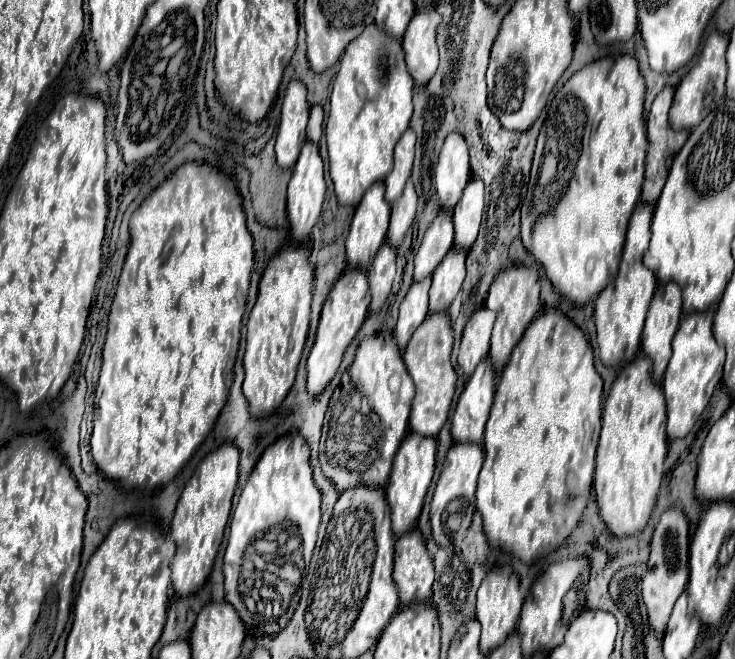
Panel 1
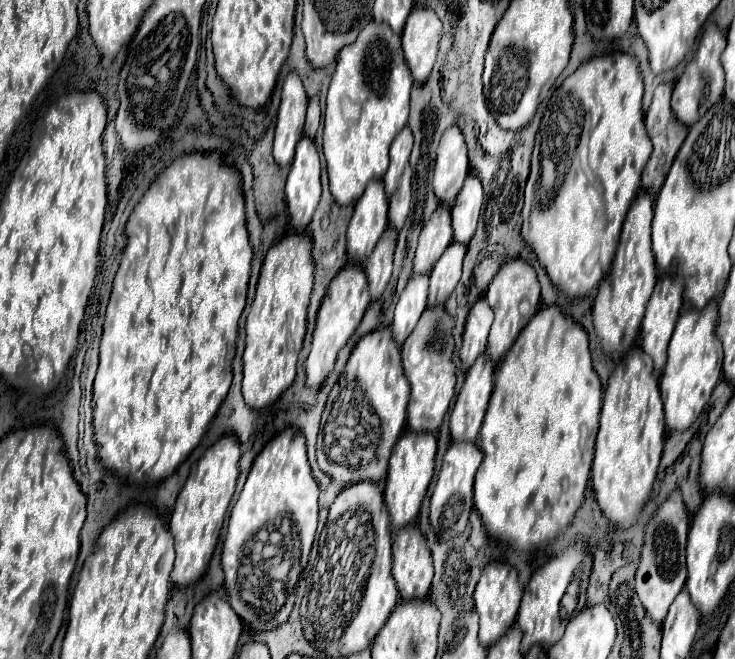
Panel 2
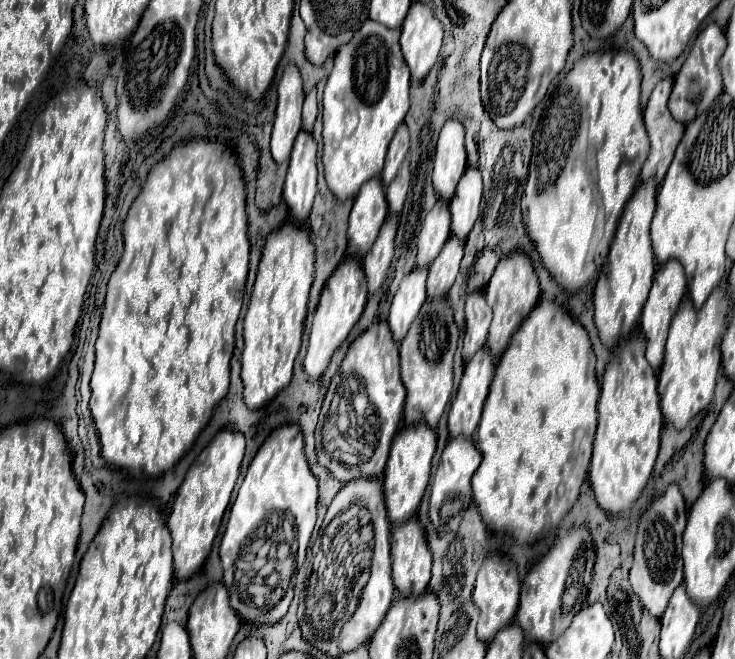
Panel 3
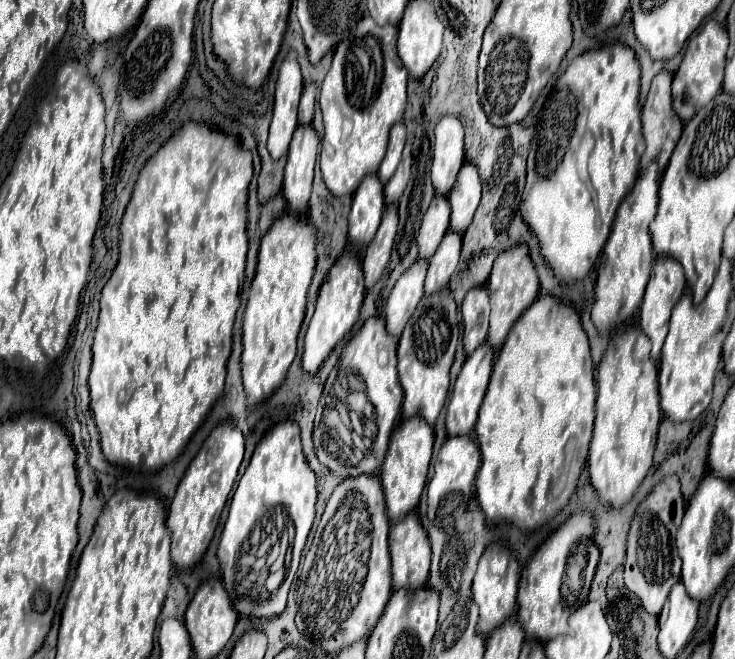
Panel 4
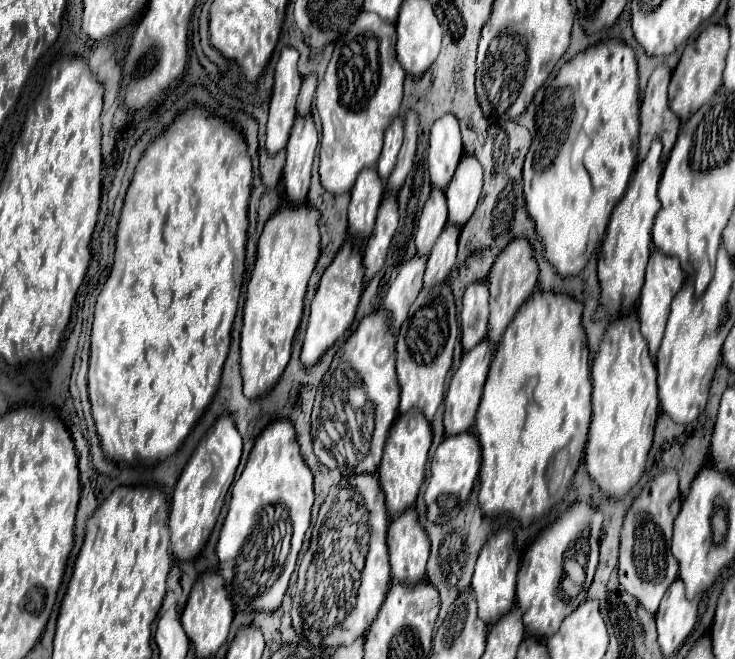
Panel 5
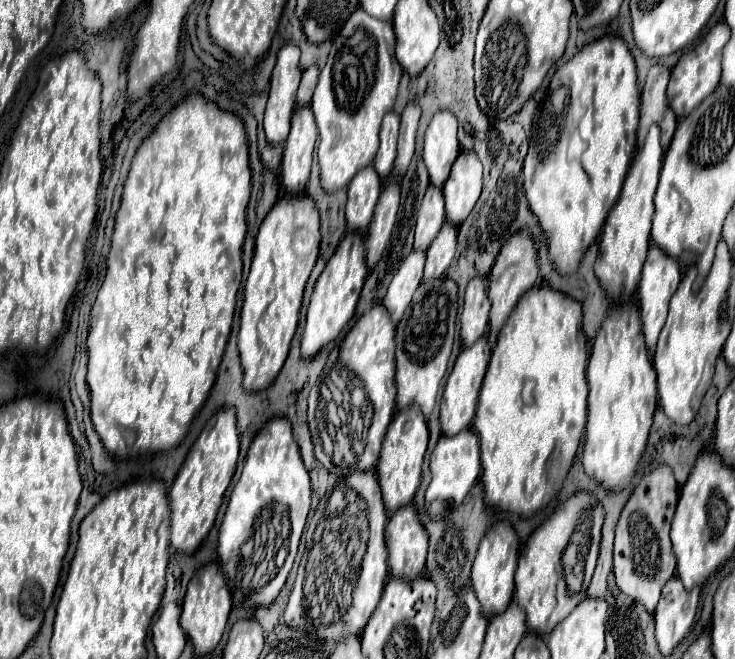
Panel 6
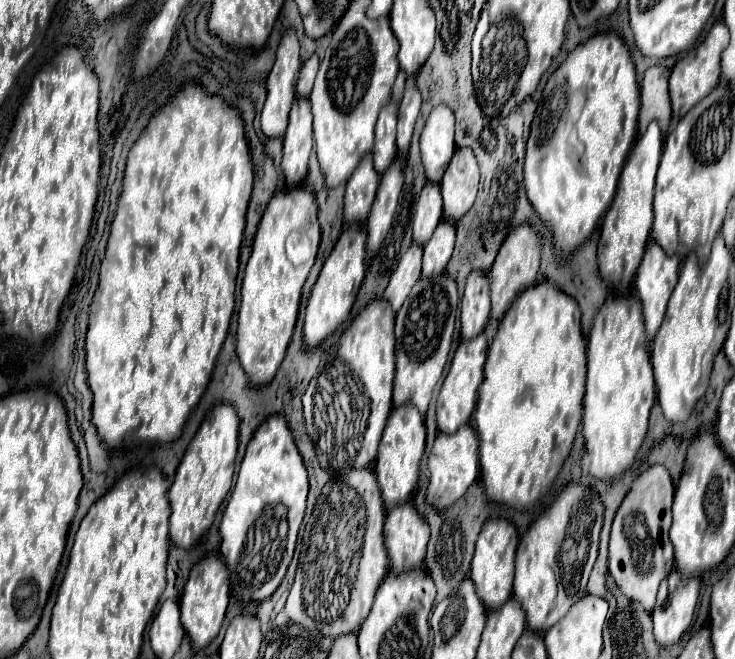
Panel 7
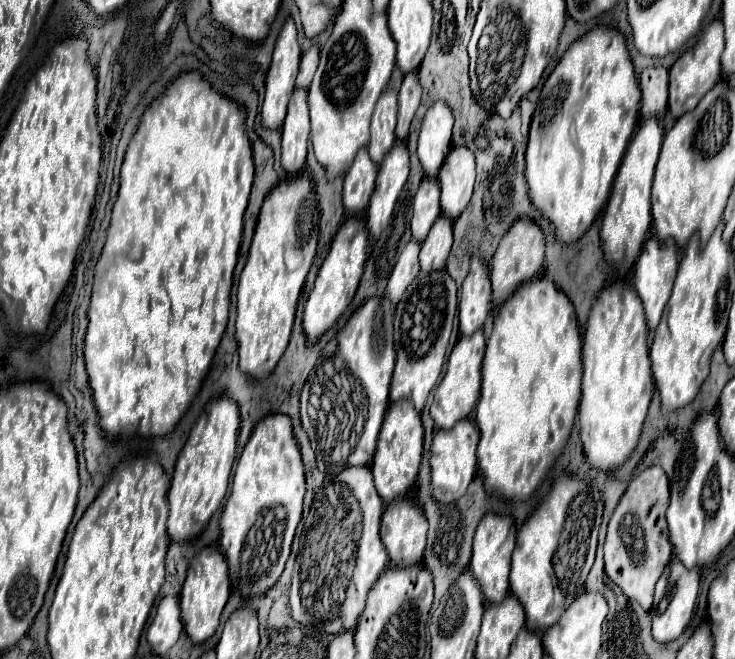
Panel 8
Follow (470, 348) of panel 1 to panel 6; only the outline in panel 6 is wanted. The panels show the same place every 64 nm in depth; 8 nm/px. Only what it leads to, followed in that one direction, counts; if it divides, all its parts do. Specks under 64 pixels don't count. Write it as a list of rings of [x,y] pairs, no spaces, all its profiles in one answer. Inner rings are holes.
[[[476,276],[468,282],[466,294],[464,294],[464,308],[462,308],[462,344],[472,346],[480,336],[486,332],[488,324],[488,312],[490,312],[490,300],[488,300],[488,278]]]

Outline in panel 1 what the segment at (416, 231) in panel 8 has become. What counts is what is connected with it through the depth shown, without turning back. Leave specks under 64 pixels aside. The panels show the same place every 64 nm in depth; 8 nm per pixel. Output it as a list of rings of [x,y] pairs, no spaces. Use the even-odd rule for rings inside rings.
[[[440,210],[438,216],[428,226],[422,244],[414,258],[414,280],[422,280],[430,276],[436,266],[442,262],[446,252],[452,248],[454,242],[454,226],[452,214],[448,210]]]

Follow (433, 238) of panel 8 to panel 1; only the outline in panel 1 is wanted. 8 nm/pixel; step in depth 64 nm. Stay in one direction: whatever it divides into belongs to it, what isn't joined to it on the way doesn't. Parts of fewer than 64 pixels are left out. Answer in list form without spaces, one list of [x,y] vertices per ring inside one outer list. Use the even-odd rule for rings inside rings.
[[[452,248],[448,256],[440,262],[436,272],[432,274],[432,288],[430,288],[430,312],[444,312],[448,310],[454,296],[460,292],[464,280],[464,260],[466,252],[462,248]]]

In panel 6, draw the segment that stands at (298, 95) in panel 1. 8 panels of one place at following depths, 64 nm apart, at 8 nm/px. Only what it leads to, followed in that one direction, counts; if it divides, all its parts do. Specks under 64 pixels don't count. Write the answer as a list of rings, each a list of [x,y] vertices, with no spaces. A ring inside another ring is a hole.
[[[288,42],[280,48],[270,78],[270,96],[264,112],[264,132],[270,144],[282,144],[290,132],[290,116],[296,104],[296,88],[300,84],[300,48]]]

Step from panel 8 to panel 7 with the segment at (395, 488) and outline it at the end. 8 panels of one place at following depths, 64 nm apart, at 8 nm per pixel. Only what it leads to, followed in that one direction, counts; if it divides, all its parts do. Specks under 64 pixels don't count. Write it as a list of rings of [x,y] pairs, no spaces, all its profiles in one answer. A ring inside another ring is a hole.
[[[402,404],[398,408],[392,408],[392,414],[388,418],[388,424],[386,424],[382,440],[380,440],[376,468],[374,468],[386,508],[404,504],[410,498],[410,494],[418,482],[420,458],[424,454],[424,438],[426,438],[424,416],[418,412],[418,408],[414,404]]]

